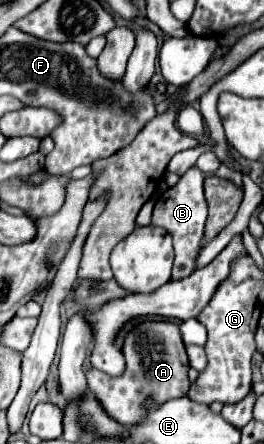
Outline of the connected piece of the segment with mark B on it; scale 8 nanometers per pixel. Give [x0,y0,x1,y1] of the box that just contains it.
[151,166,207,278]

